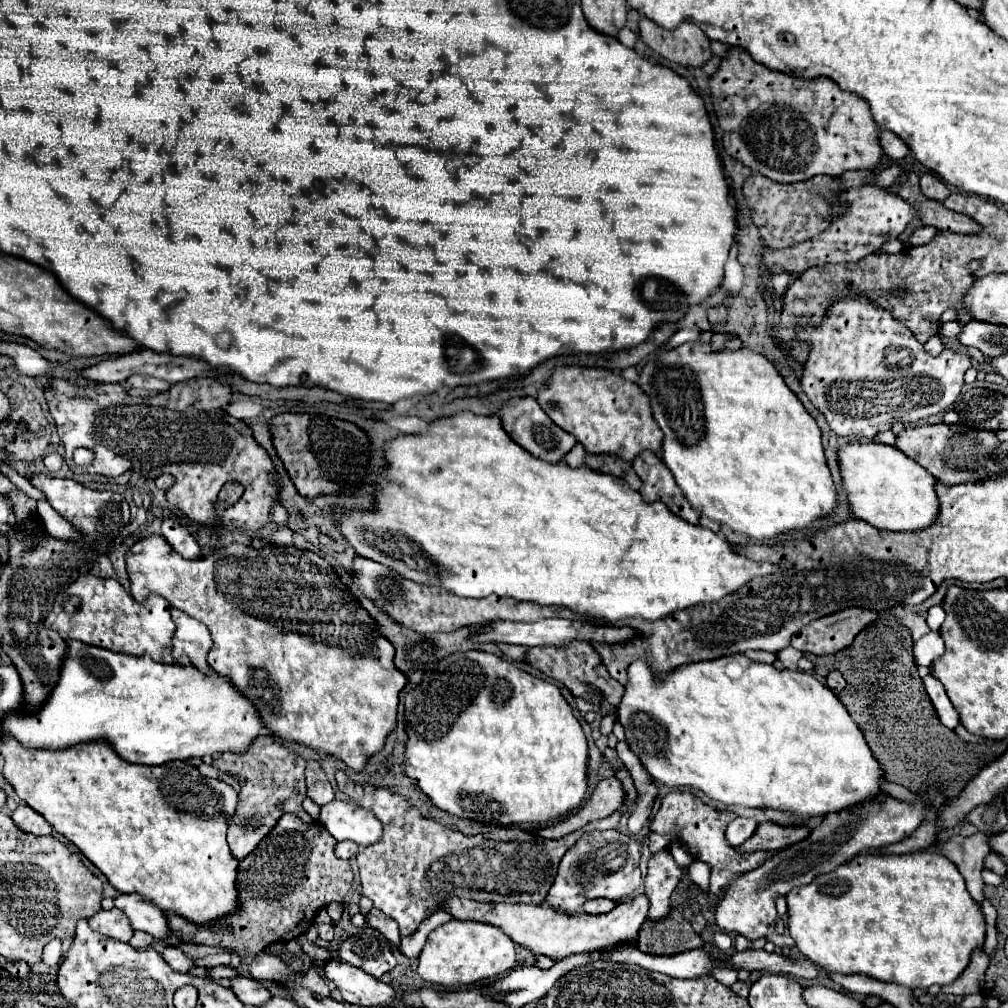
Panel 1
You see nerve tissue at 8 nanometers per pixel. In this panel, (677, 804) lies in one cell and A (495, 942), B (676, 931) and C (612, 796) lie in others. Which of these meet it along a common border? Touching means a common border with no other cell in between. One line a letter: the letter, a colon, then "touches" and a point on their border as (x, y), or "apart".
A: apart
B: apart
C: apart

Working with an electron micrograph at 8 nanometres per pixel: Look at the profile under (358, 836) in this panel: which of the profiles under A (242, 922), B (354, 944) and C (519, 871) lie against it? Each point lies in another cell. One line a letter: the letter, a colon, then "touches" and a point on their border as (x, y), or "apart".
A: touches (327, 830)
B: apart
C: touches (375, 816)

